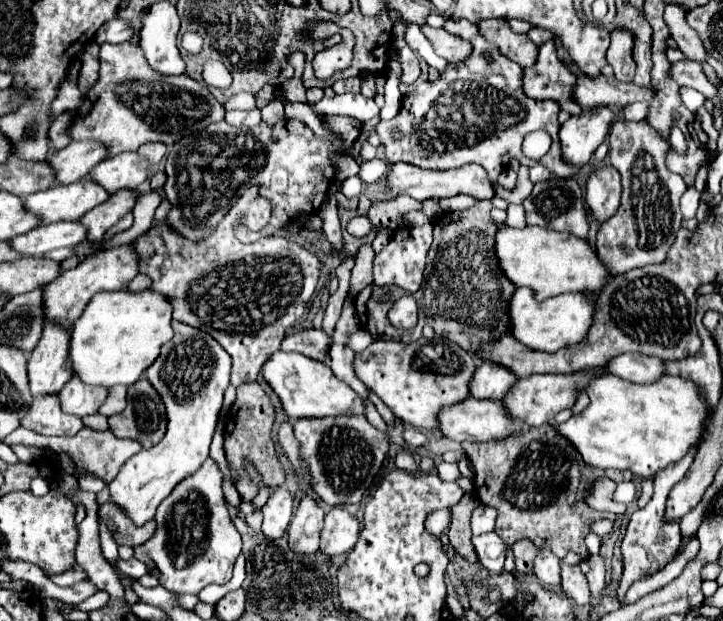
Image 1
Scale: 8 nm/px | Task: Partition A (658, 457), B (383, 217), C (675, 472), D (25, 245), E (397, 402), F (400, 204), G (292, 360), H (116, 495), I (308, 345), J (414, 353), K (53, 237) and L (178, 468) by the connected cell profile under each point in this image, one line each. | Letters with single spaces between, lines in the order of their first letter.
A
B F
C
D K
E J
G
H L
I

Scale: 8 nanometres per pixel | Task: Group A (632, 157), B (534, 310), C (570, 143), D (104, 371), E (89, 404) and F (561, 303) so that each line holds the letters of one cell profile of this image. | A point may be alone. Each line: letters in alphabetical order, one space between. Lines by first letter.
A
B F
C
D
E

